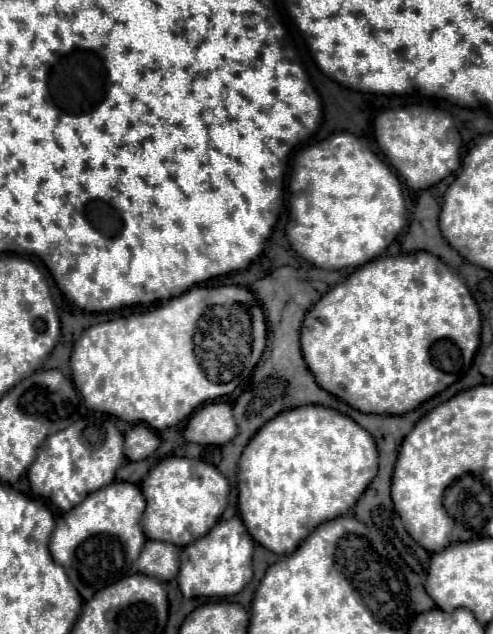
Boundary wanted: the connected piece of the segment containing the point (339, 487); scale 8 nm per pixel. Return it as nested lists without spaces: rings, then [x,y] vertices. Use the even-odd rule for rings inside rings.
[[[304,405],[268,421],[246,445],[238,465],[238,509],[246,529],[262,547],[278,555],[290,555],[312,529],[346,515],[356,505],[378,473],[378,449],[372,435],[350,417],[322,405]]]

